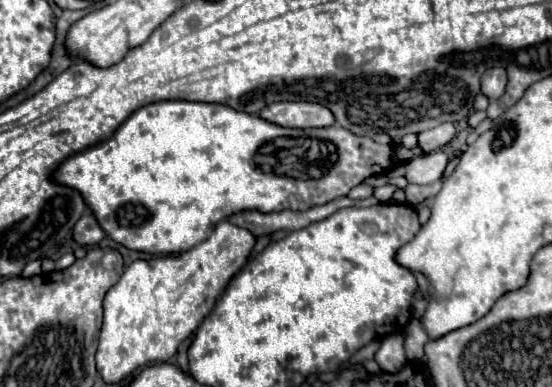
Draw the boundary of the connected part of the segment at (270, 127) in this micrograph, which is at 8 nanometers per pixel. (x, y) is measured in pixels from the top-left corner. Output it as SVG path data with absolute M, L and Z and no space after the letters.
M165 100L165 102L155 102L149 106L143 106L139 110L135 110L119 128L117 132L97 144L91 146L79 154L73 154L71 158L67 158L55 174L55 180L59 184L65 186L73 186L81 192L81 196L85 198L87 206L93 210L97 222L101 224L101 228L107 232L107 236L111 236L117 244L123 244L125 248L131 250L139 250L139 252L149 252L149 254L181 254L187 252L189 248L195 248L197 244L201 244L211 230L225 218L229 218L229 214L237 214L243 210L259 210L259 212L281 212L281 210L309 210L313 206L321 206L327 204L339 196L347 196L351 188L355 188L357 184L361 184L365 178L369 176L379 176L379 174L387 174L389 170L393 170L397 164L405 164L413 158L423 156L421 148L405 148L403 144L379 144L375 142L371 136L357 136L345 128L341 128L339 124L329 126L329 128L283 128L277 126L273 122L261 120L261 116L253 116L247 112L239 112L233 110L225 104L207 104L207 102L187 102L187 100Z

